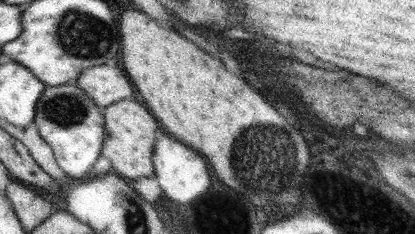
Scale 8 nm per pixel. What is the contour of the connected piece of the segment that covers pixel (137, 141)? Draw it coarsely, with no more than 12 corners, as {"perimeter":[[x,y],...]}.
{"perimeter":[[138,98],[104,108],[101,155],[129,182],[153,176],[162,128]]}

